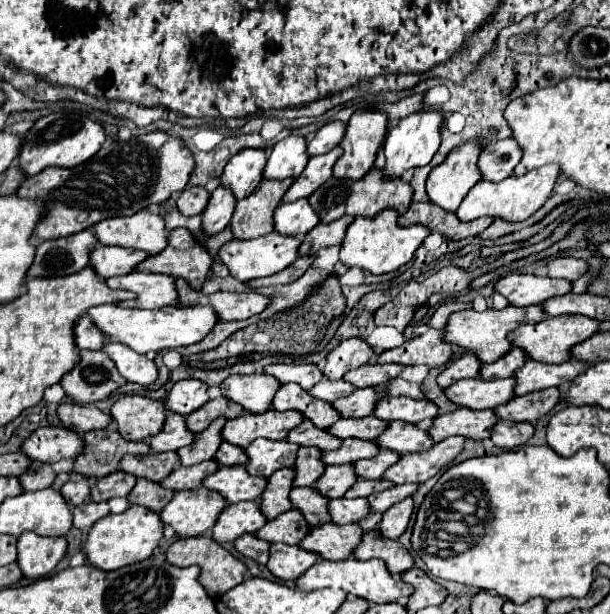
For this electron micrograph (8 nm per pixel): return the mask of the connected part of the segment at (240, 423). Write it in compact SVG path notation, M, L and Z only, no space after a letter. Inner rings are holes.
M268 410L262 414L244 412L238 418L232 418L226 422L222 436L226 442L232 442L236 446L248 446L256 438L270 438L270 440L286 440L288 432L296 426L300 426L304 416L296 410Z

